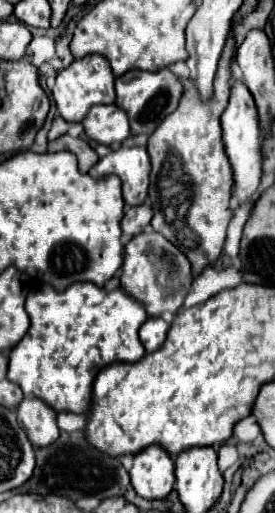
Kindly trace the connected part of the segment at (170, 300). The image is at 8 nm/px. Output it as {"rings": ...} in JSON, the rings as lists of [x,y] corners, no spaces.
{"rings":[[[142,231],[132,237],[124,247],[124,265],[122,265],[122,289],[138,299],[148,315],[160,315],[162,311],[176,313],[182,307],[182,301],[192,285],[190,261],[160,233]]]}

